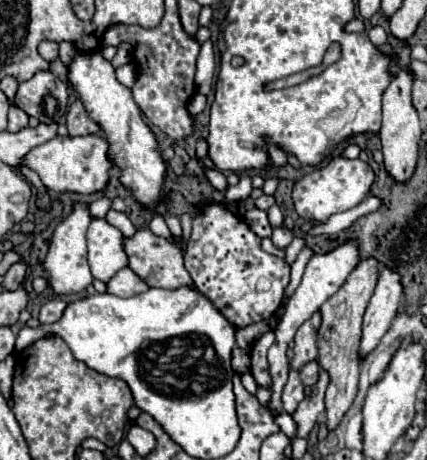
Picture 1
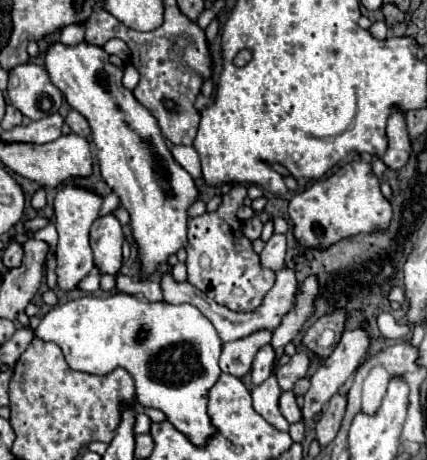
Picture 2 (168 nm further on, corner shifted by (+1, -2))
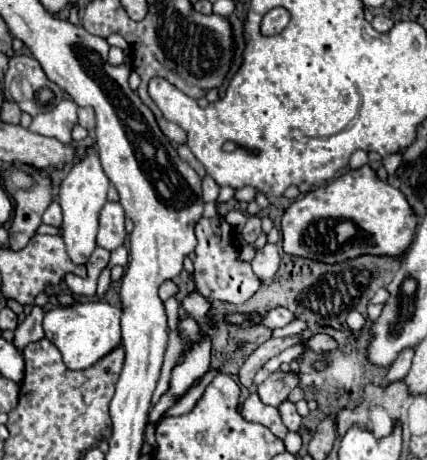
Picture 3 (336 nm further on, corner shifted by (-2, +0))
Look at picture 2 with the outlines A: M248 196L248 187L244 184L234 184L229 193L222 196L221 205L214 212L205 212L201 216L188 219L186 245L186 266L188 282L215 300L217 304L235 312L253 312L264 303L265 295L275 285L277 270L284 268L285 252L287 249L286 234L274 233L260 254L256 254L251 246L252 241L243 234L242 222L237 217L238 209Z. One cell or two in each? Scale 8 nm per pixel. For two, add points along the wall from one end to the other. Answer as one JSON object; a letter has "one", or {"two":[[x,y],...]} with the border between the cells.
{"A":{"two":[[260,254],[260,262],[265,267],[276,272]]}}

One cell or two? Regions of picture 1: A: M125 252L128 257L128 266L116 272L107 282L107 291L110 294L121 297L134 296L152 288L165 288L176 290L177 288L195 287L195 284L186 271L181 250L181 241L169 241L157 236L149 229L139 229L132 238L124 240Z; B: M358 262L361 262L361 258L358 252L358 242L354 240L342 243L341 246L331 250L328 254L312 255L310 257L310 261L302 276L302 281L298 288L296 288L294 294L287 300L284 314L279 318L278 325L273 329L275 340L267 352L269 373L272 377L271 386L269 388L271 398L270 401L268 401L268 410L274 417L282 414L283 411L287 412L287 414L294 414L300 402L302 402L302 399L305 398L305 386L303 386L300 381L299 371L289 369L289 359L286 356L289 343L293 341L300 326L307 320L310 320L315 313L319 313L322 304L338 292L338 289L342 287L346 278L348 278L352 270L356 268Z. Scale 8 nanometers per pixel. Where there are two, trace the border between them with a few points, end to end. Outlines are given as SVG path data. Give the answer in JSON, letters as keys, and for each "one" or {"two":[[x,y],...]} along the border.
{"A":{"two":[[128,265],[139,277],[151,286]]},"B":{"two":[[289,369],[280,397],[283,410]]}}

